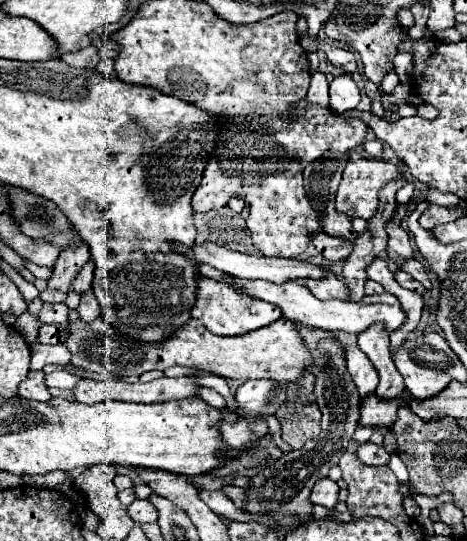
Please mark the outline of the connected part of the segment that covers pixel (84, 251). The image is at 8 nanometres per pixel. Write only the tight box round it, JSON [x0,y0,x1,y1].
[49,243,91,293]

